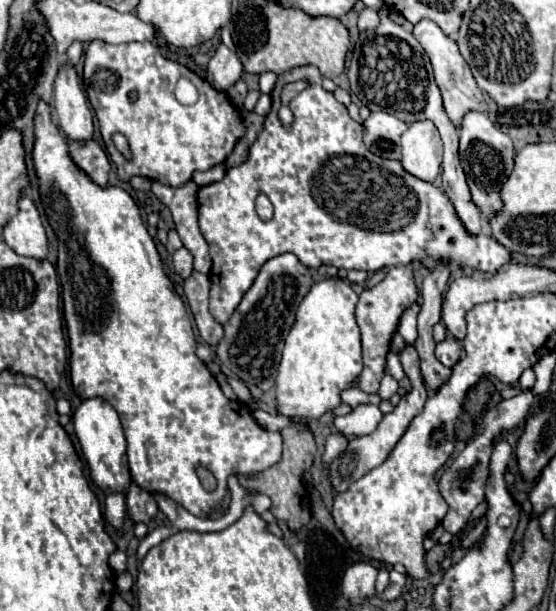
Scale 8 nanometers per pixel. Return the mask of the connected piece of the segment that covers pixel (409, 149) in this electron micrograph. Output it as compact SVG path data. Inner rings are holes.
M430 120L412 122L402 134L402 166L412 176L434 182L440 174L442 142L436 126Z

